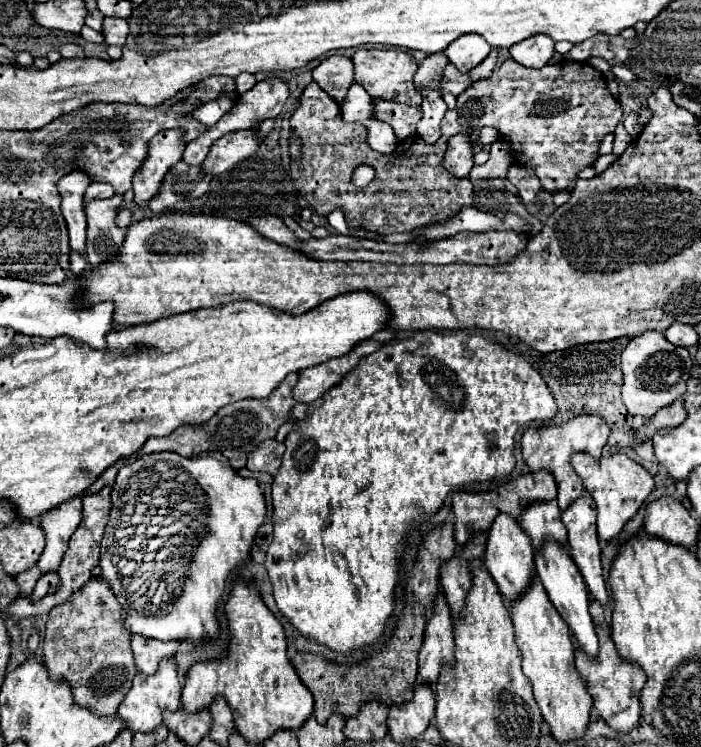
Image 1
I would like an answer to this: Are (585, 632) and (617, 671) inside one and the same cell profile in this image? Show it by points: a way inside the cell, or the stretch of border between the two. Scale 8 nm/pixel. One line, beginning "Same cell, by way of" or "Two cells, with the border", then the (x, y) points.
Two cells, with the border (577, 650), (585, 652), (591, 660), (596, 660), (596, 657), (599, 655), (599, 639), (596, 625)

